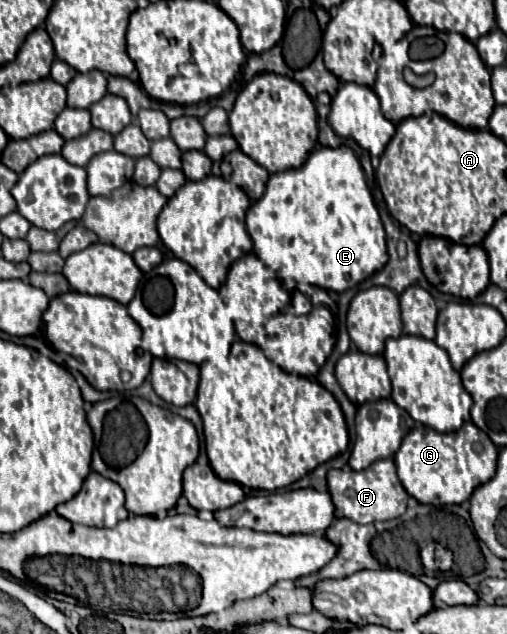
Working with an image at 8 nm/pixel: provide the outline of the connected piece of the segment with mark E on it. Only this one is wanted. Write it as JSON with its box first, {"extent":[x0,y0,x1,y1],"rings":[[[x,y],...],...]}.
{"extent":[247,147,387,291],"rings":[[[319,147],[297,169],[269,175],[267,189],[247,211],[254,253],[271,269],[327,291],[355,287],[387,263],[385,231],[365,183],[363,167],[349,147]]]}

